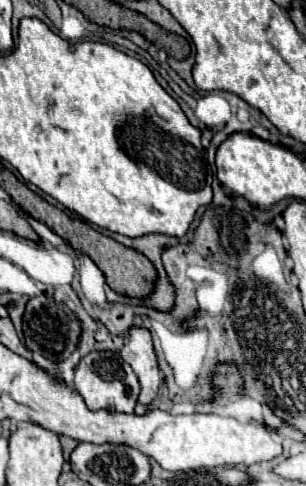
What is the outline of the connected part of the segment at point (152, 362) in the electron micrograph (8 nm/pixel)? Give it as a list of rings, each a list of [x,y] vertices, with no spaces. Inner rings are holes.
[[[131,326],[125,334],[125,342],[121,348],[121,358],[131,364],[133,372],[141,382],[141,404],[151,404],[161,384],[161,370],[157,364],[157,354],[153,350],[151,332],[145,326]]]

